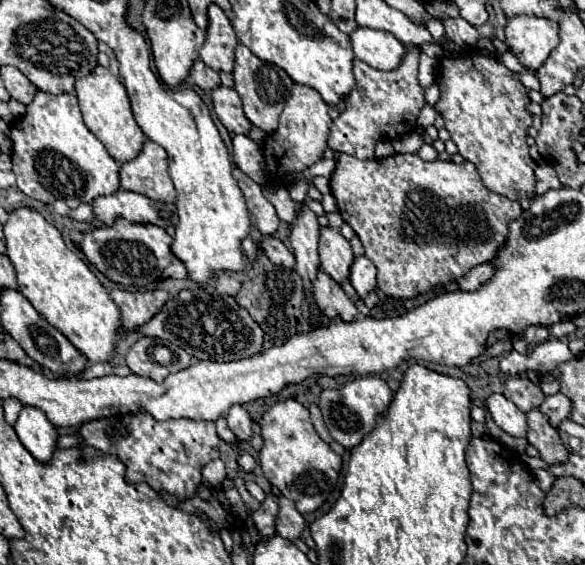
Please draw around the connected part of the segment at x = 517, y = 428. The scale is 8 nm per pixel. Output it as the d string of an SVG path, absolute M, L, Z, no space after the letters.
M493 393L485 399L485 407L491 413L493 421L509 435L513 437L525 437L527 433L527 423L525 423L525 413L515 407L513 401L509 401L501 393Z

